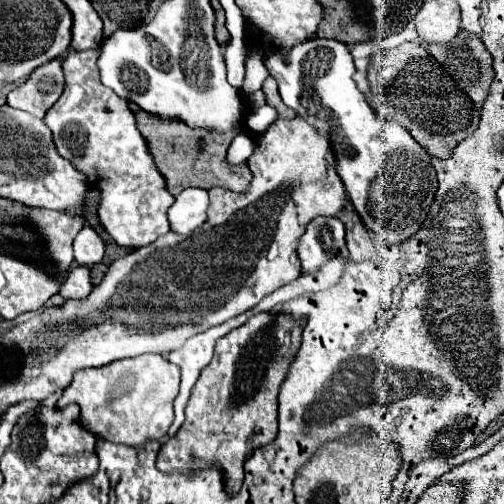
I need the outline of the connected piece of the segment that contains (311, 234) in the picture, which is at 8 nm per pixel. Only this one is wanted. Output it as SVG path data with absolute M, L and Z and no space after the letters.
M318 216L308 224L304 236L300 238L298 254L302 260L302 270L306 274L316 274L330 258L338 256L344 246L344 224L338 218Z

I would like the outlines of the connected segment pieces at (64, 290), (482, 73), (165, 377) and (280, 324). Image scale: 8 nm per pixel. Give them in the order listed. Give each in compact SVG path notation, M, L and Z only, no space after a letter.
M74 264L70 270L68 280L60 288L60 296L64 300L82 300L90 294L92 284L90 284L90 268Z
M458 32L458 36L448 42L448 44L430 44L428 52L446 68L446 72L458 82L458 86L468 94L468 98L480 108L486 96L490 94L490 82L494 78L494 68L492 68L492 56L482 44L482 40L476 34L470 32Z
M142 354L142 356L136 356L136 358L126 358L126 360L112 362L112 364L102 366L102 368L78 370L74 374L72 384L60 396L56 408L64 408L68 404L78 404L80 406L80 424L82 424L84 430L90 430L94 436L104 438L104 440L114 442L114 444L140 446L140 442L166 438L166 430L174 420L172 402L178 394L178 386L180 386L178 366L170 364L160 354Z
M254 314L246 324L232 330L224 338L218 340L212 362L202 370L190 402L186 406L186 420L176 432L176 436L168 438L156 458L158 470L192 474L210 466L216 466L224 474L224 486L228 494L236 494L244 480L244 460L258 448L270 444L278 434L278 390L286 380L288 368L300 346L302 326L284 314Z

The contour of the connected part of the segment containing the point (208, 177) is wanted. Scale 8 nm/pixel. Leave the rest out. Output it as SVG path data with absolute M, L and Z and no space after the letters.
M130 102L128 106L136 114L138 130L142 132L142 138L146 138L146 144L148 144L148 150L154 158L154 164L156 164L158 172L164 176L166 190L172 196L180 194L184 188L190 188L190 186L204 188L204 190L210 190L214 186L222 186L222 188L228 188L232 192L248 190L248 184L252 182L252 174L250 174L248 166L246 164L230 166L226 162L226 150L228 150L232 138L238 132L244 132L242 126L228 132L228 134L212 136L210 132L188 128L180 120L160 120L152 114L146 114L134 102Z

